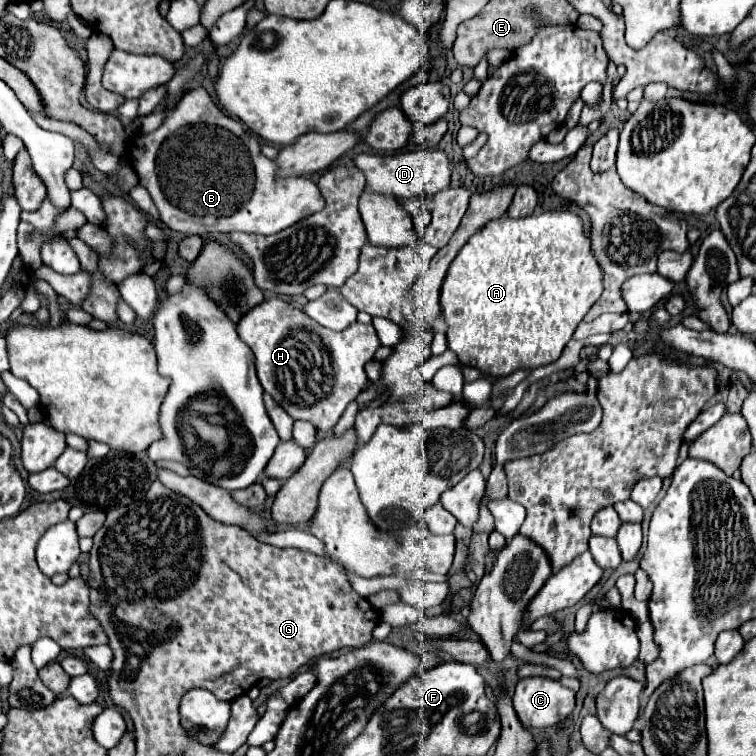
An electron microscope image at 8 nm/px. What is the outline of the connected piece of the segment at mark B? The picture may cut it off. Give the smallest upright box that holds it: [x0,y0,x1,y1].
[127,88,325,236]

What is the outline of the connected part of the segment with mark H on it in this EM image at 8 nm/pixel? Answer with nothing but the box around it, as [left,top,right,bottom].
[237,298,381,430]

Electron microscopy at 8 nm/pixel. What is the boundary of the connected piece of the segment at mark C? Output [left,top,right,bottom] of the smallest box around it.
[513,678,575,728]

